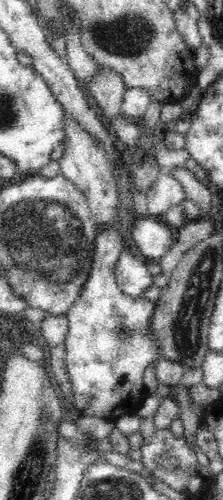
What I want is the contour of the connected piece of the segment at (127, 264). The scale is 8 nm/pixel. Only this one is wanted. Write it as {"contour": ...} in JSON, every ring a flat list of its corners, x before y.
{"contour":[[124,248,116,264,115,281,120,290,133,300,144,298,143,292,153,284,152,275,143,258,137,257,129,249]]}

